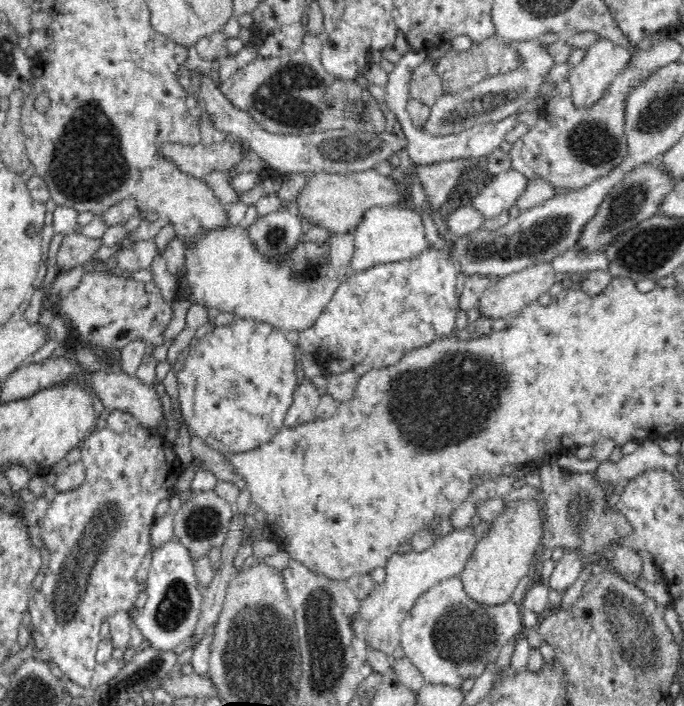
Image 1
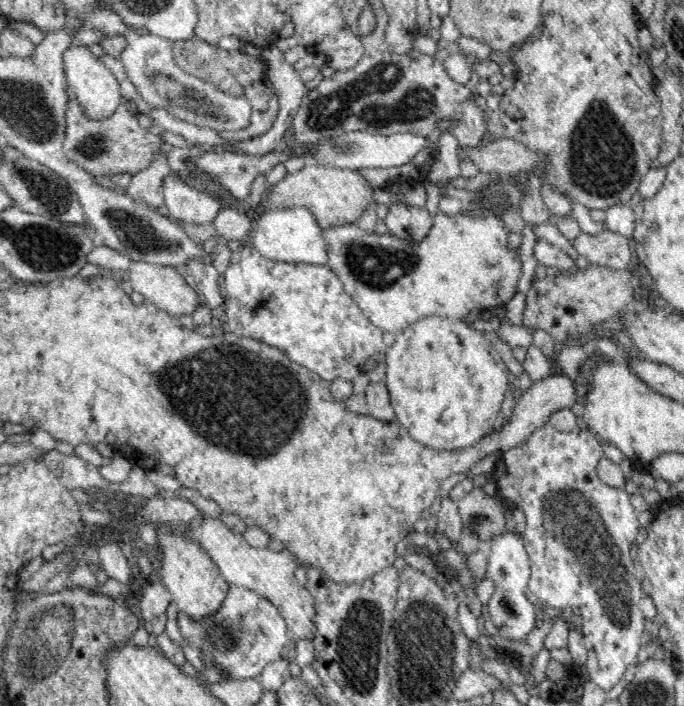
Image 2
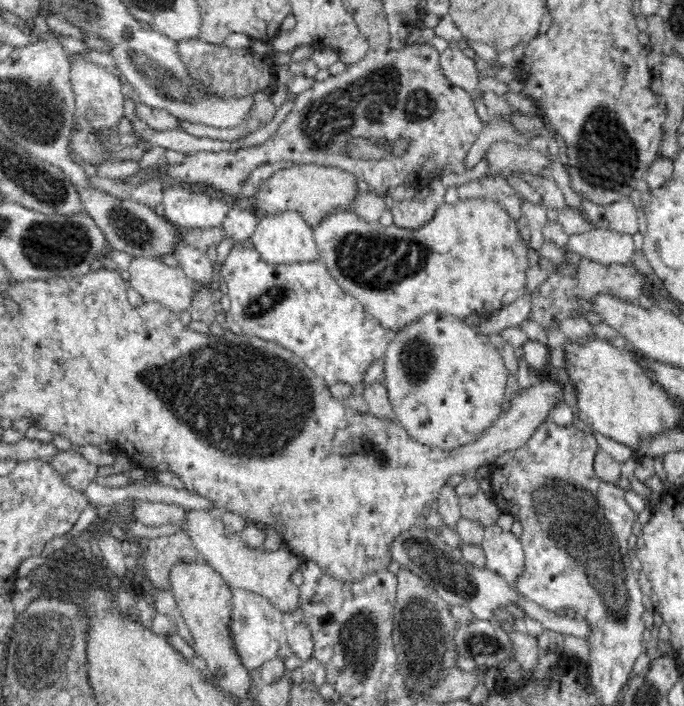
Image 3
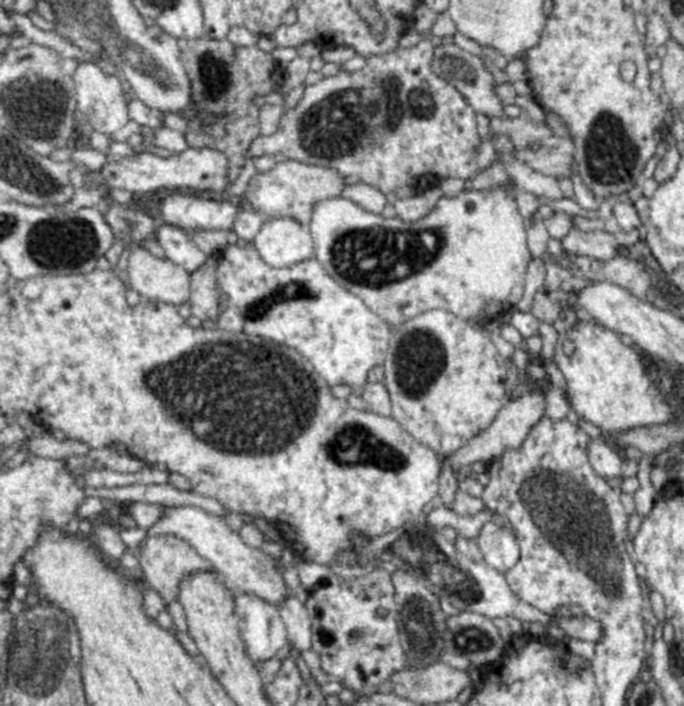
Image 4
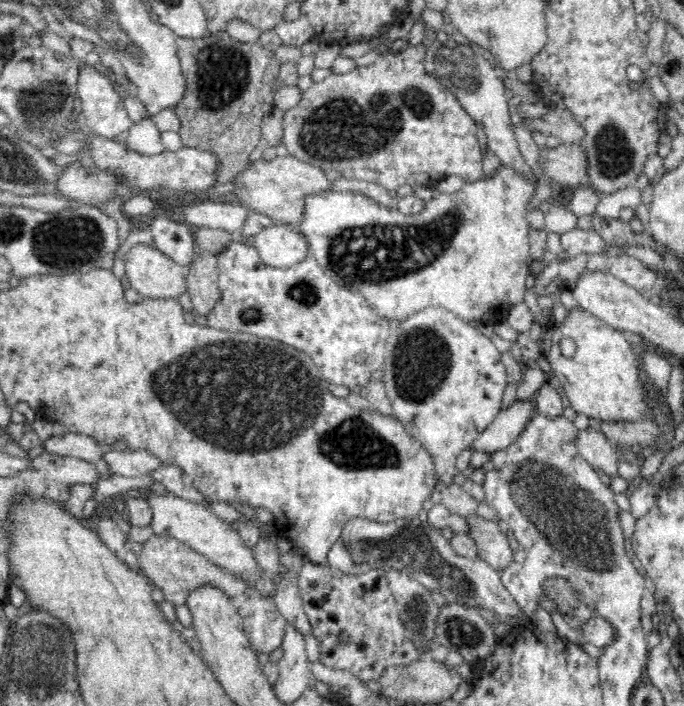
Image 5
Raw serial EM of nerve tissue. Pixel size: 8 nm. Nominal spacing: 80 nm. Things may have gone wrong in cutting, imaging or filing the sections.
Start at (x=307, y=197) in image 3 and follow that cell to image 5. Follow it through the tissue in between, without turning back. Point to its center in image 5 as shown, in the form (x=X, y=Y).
(x=276, y=187)

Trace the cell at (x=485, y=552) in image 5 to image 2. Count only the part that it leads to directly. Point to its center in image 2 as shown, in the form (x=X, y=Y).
(x=510, y=608)

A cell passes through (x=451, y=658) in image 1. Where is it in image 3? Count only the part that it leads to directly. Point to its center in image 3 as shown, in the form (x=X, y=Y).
(x=257, y=630)

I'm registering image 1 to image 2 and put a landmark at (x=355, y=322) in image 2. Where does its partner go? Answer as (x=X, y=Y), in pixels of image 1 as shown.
(x=328, y=322)

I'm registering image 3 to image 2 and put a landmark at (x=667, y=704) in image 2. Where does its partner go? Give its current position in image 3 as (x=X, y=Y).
(x=667, y=704)

